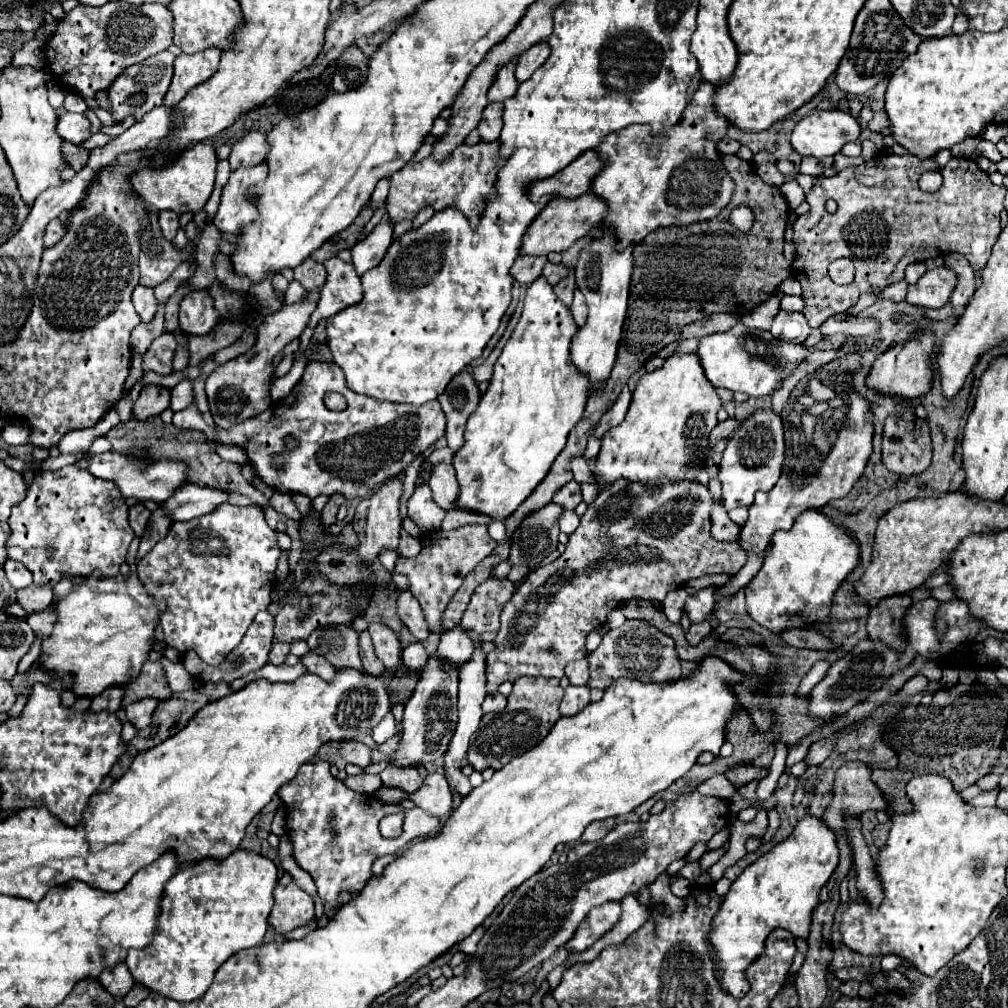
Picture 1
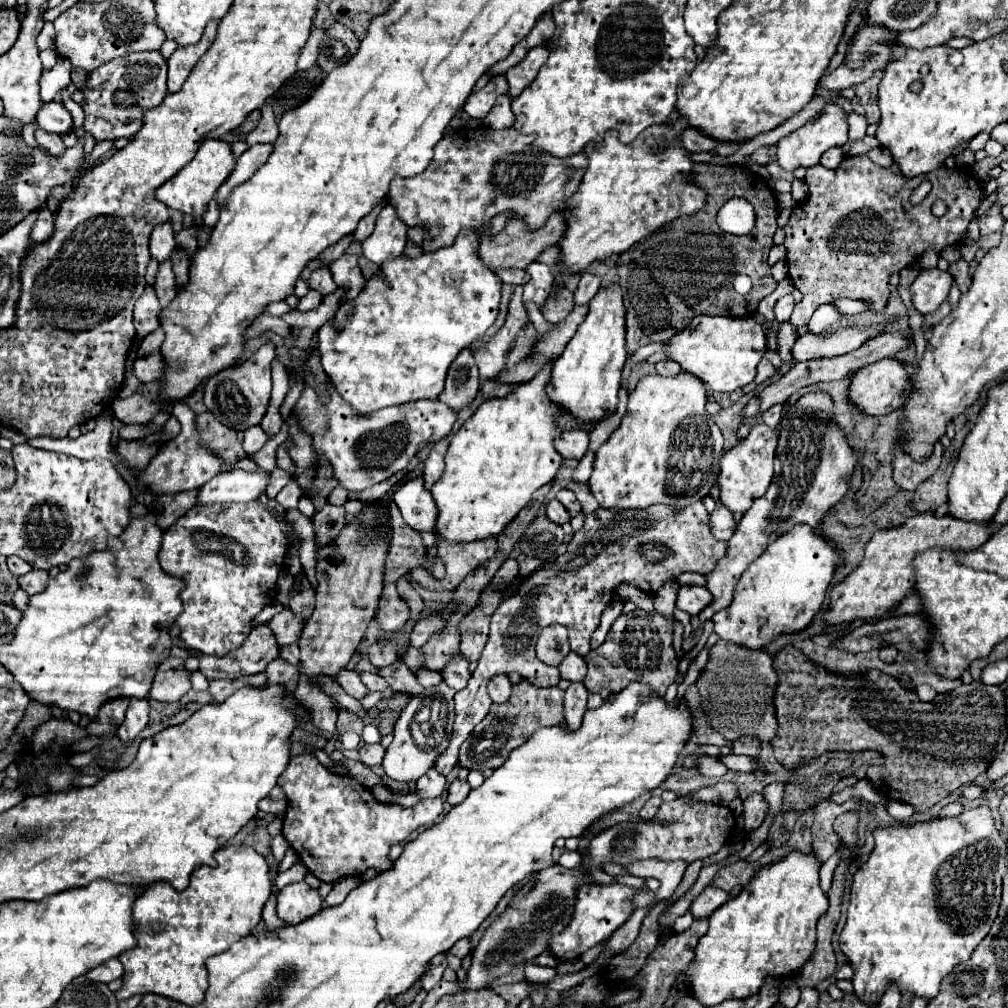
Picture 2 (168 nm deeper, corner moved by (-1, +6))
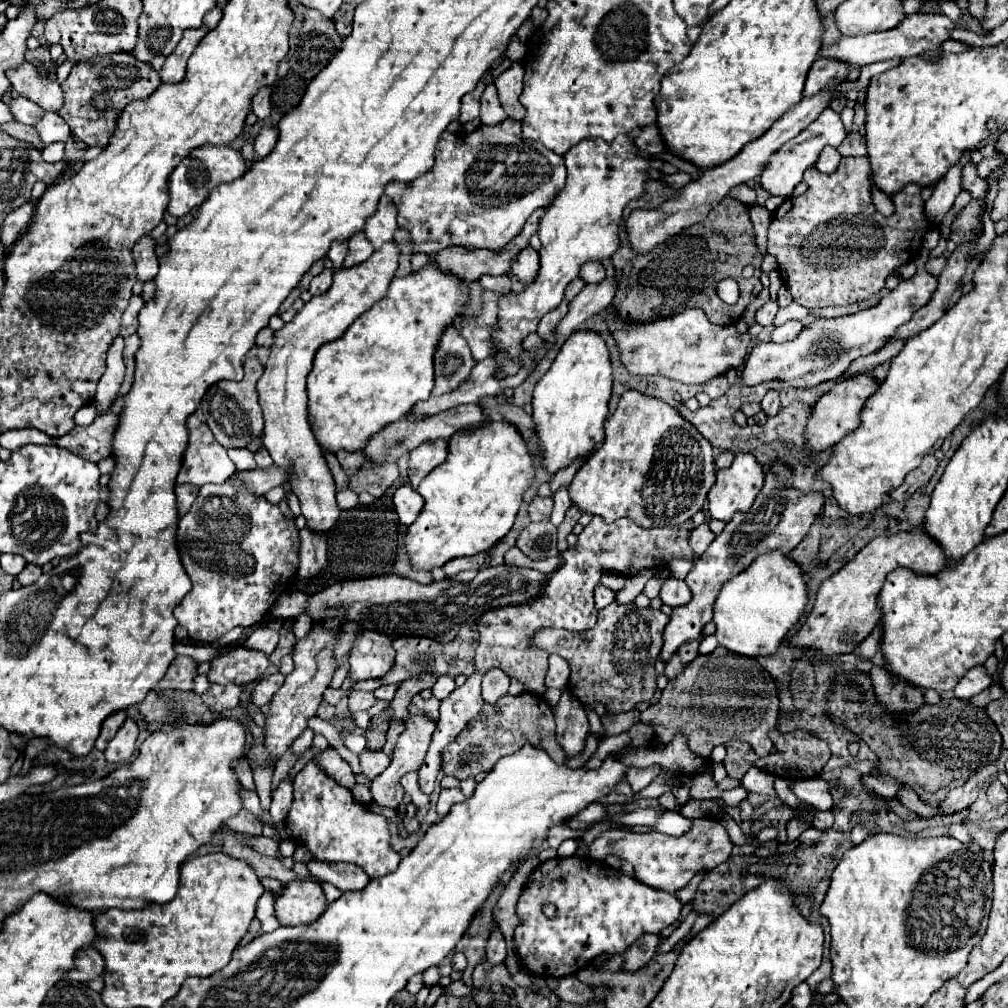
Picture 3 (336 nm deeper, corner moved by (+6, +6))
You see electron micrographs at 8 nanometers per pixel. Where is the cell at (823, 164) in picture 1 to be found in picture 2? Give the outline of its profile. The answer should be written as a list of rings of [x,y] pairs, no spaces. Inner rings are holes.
[[[830,148],[830,150],[822,156],[820,164],[822,164],[822,166],[826,166],[826,168],[838,168],[838,166],[840,166],[840,162],[842,162],[842,158],[844,158],[842,148]]]

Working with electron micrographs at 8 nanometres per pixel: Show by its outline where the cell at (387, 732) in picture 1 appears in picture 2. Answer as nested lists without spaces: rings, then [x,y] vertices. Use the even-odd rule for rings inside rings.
[[[368,722],[368,724],[364,726],[362,740],[364,740],[366,744],[376,744],[376,742],[380,742],[380,738],[382,738],[382,734],[378,732],[378,726],[376,726],[374,722]]]

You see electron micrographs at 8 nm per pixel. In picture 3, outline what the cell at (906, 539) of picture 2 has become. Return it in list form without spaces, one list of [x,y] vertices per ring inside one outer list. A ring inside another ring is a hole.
[[[899,532],[893,536],[873,538],[839,572],[821,582],[815,604],[799,632],[789,640],[789,646],[819,652],[823,656],[821,660],[829,660],[835,654],[853,652],[853,648],[859,646],[877,626],[881,612],[875,602],[887,574],[897,566],[909,566],[909,570],[917,574],[933,576],[947,566],[947,558],[943,556],[943,550],[925,532]]]

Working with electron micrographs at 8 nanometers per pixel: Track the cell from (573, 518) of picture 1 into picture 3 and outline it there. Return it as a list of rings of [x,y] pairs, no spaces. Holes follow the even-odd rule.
[[[535,496],[535,498],[531,500],[529,508],[527,508],[527,514],[529,514],[529,518],[531,518],[533,522],[537,522],[537,520],[545,520],[545,518],[549,518],[551,510],[553,510],[553,500],[551,500],[551,498]]]

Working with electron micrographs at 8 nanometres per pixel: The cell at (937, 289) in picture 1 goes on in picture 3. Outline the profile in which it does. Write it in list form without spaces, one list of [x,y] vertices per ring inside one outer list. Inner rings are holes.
[[[919,268],[909,280],[901,280],[895,290],[887,292],[877,306],[839,316],[839,318],[817,318],[807,324],[797,338],[783,344],[755,344],[743,366],[743,384],[757,386],[761,382],[779,380],[789,388],[813,388],[821,382],[843,376],[851,362],[879,352],[889,338],[895,336],[901,324],[907,324],[915,310],[925,306],[937,288],[937,278]]]

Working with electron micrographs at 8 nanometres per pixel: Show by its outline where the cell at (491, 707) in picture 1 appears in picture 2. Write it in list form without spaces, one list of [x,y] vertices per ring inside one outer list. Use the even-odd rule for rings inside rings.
[[[506,674],[494,676],[492,682],[488,684],[488,694],[490,694],[492,702],[496,702],[496,704],[506,702],[508,696],[510,696],[510,686],[512,686],[512,684],[510,684],[510,680],[508,680]]]

